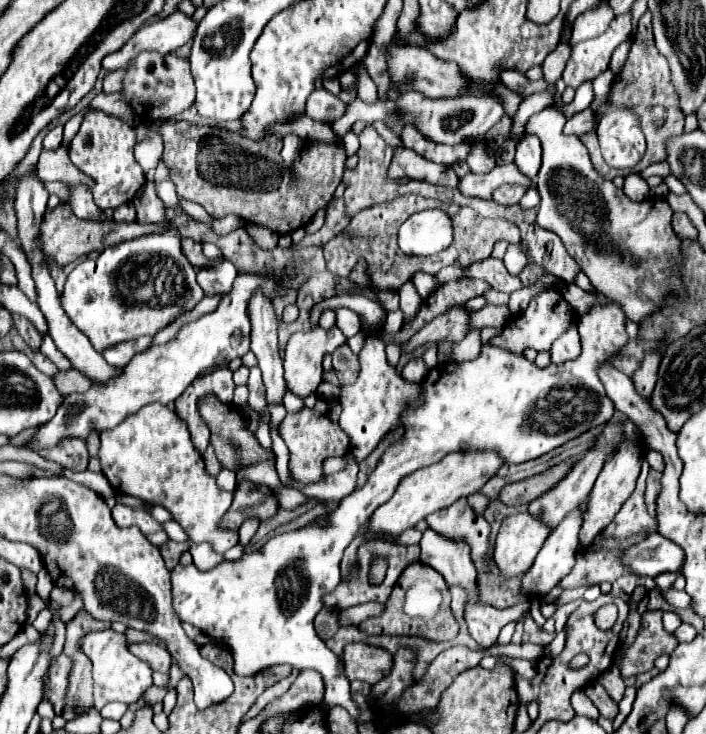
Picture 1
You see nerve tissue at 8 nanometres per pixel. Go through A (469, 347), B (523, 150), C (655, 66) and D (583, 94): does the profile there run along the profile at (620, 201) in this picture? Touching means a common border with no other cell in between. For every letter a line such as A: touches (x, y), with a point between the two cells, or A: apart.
A: apart
B: touches (541, 152)
C: touches (591, 161)
D: touches (559, 111)

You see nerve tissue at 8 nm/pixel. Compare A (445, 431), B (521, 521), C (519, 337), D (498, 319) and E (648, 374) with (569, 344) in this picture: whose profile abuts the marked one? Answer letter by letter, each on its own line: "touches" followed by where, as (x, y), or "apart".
A: touches (580, 348)
B: apart
C: touches (561, 335)
D: apart
E: apart

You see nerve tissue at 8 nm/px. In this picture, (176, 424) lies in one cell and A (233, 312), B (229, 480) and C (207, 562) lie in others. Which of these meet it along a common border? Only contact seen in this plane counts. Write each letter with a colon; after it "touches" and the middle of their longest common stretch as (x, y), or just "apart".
A: touches (132, 415)
B: touches (221, 488)
C: touches (209, 543)

